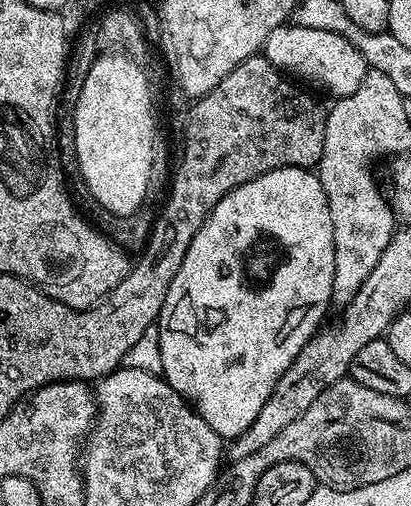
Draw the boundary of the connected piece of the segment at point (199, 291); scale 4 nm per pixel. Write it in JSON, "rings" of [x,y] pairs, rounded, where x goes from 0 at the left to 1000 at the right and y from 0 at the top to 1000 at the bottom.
{"rings":[[[684,330],[669,338],[642,342],[633,350],[623,350],[613,358],[603,358],[594,366],[584,366],[574,374],[564,374],[550,387],[540,391],[530,403],[511,415],[511,427],[496,437],[496,445],[477,460],[477,468],[467,468],[467,484],[457,484],[457,500],[448,500],[448,516],[438,524],[438,532],[428,540],[428,547],[418,547],[418,563],[409,571],[409,587],[399,587],[399,603],[394,617],[384,623],[382,648],[389,666],[389,713],[394,715],[394,747],[404,751],[409,761],[418,761],[418,769],[428,769],[428,777],[438,777],[445,789],[472,806],[474,814],[496,824],[496,832],[506,832],[506,840],[516,840],[516,848],[526,848],[526,856],[543,872],[564,872],[574,864],[584,864],[584,856],[594,856],[594,848],[603,848],[613,840],[613,832],[623,832],[623,816],[633,816],[633,808],[642,808],[642,792],[652,792],[652,785],[662,777],[662,769],[672,761],[672,753],[681,753],[681,745],[693,737],[710,713],[720,713],[720,706],[730,698],[730,690],[740,690],[740,682],[769,656],[786,644],[783,628],[793,623],[793,613],[808,607],[808,555],[813,553],[813,478],[808,476],[808,429],[798,421],[798,397],[788,389],[788,374],[779,366],[771,344],[762,336],[742,330]]]}

